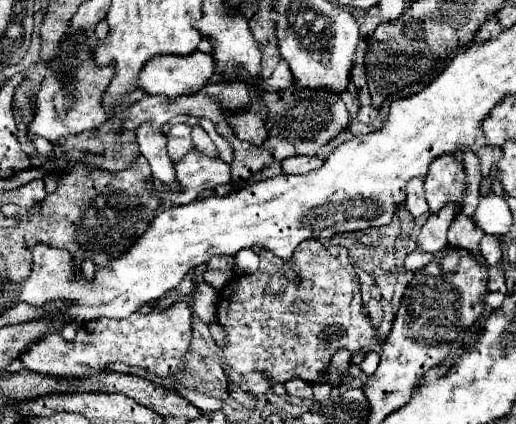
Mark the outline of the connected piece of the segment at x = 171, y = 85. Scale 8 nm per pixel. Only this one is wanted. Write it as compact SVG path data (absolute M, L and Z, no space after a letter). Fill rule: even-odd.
M195 51L189 57L155 57L139 75L139 85L149 95L193 95L215 75L215 61L209 53Z

